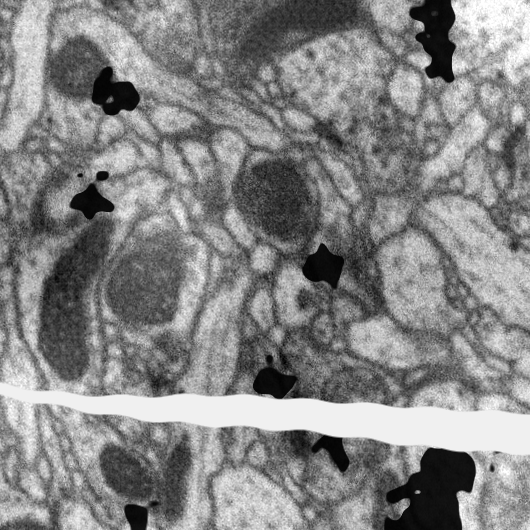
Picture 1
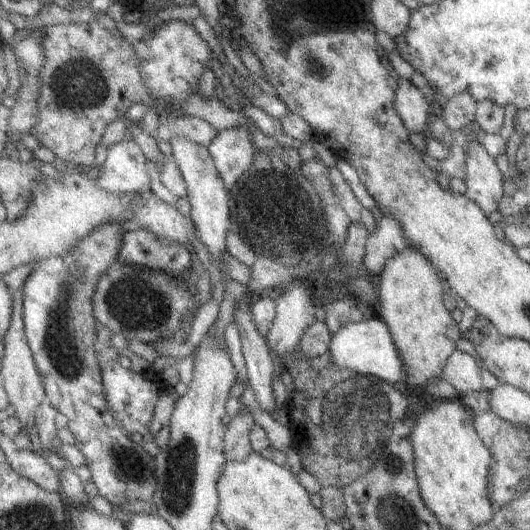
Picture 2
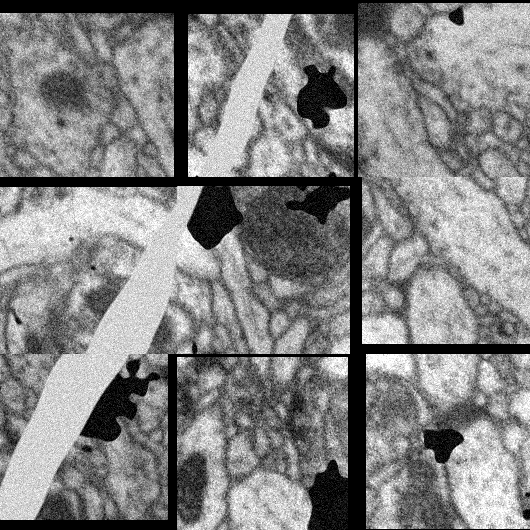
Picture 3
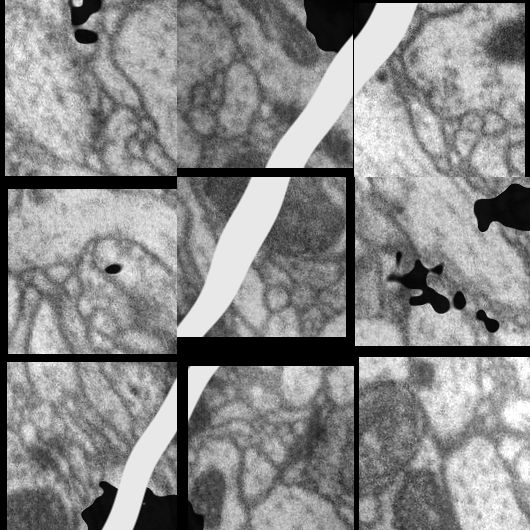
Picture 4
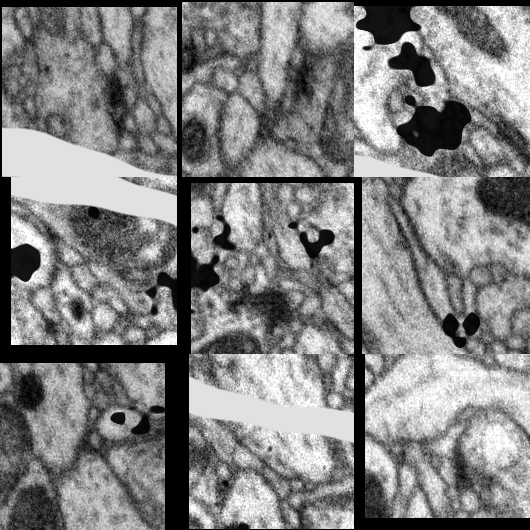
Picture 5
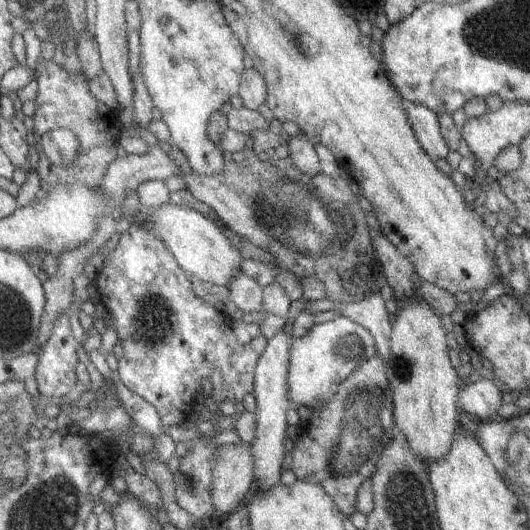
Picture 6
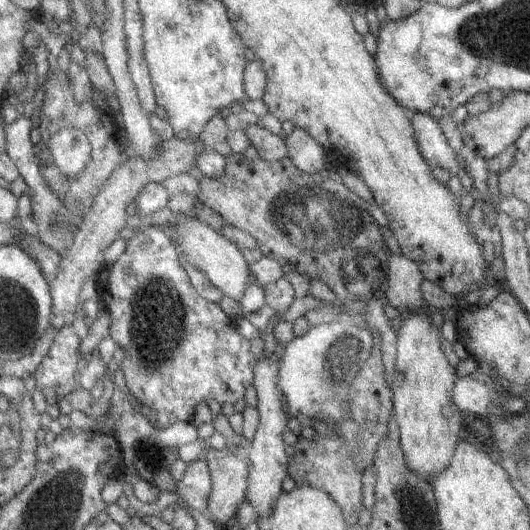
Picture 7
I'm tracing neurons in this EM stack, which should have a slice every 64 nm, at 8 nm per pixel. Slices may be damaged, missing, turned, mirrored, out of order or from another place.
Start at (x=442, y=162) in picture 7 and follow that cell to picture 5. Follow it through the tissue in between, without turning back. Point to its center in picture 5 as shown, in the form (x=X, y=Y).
(x=432, y=283)

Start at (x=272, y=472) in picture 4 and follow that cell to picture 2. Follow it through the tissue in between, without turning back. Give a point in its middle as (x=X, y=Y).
(x=239, y=446)

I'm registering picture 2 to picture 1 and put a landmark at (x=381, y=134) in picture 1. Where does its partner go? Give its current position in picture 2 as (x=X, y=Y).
(x=380, y=142)

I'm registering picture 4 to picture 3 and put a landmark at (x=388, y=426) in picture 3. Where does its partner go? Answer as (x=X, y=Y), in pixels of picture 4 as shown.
(x=385, y=434)

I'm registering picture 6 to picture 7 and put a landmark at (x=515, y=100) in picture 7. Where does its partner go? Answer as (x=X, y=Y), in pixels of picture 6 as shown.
(x=515, y=100)

